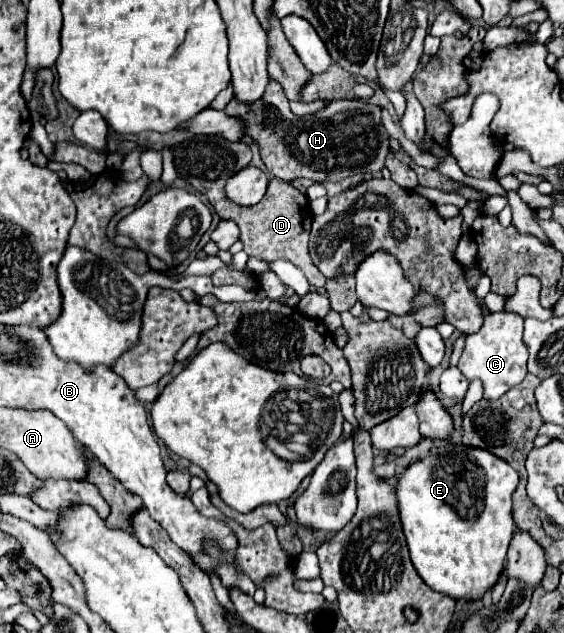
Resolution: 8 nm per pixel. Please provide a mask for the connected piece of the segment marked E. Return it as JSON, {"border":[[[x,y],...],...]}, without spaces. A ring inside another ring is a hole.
{"border":[[[440,443],[430,455],[414,461],[398,475],[396,497],[410,559],[420,577],[434,589],[454,599],[478,599],[488,591],[506,565],[506,551],[512,539],[512,493],[518,487],[518,473],[494,453],[462,443]]]}

